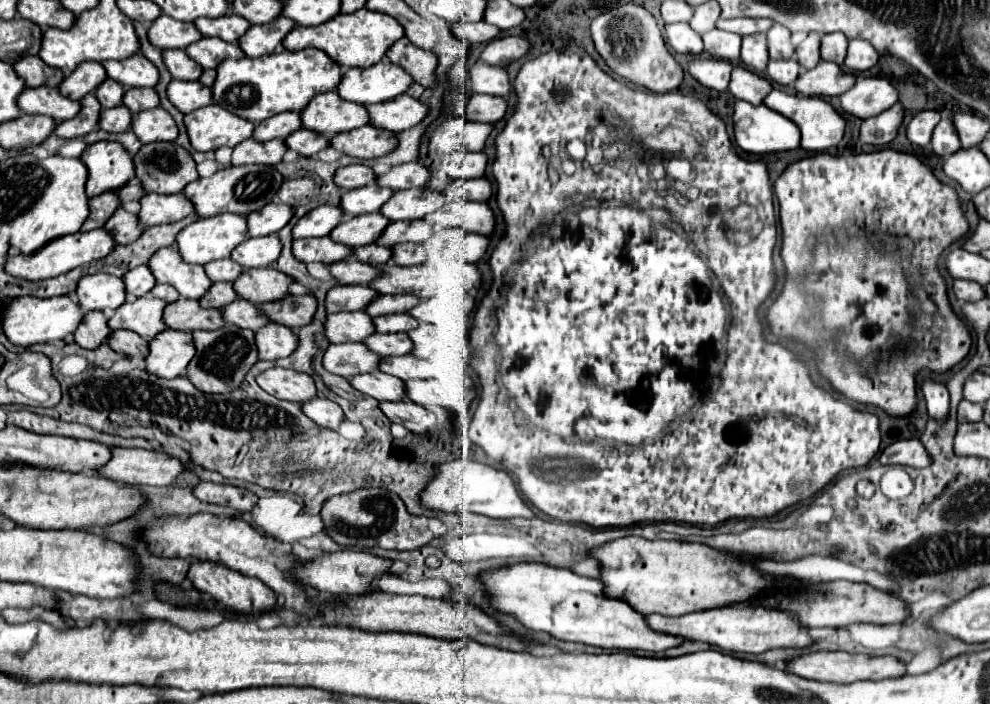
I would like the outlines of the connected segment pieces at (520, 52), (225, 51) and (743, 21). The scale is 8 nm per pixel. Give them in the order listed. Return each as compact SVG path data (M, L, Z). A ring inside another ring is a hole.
M506 36L506 38L496 38L496 40L488 42L488 46L480 54L480 58L486 64L502 66L502 64L510 64L510 62L524 58L528 52L530 52L530 40L528 38Z
M202 38L186 48L188 56L202 64L202 68L216 68L226 58L242 58L244 52L238 44L224 42L220 38Z
M738 18L738 20L718 20L718 28L726 32L736 32L740 36L750 36L756 32L768 32L772 28L772 20L750 20L750 18Z

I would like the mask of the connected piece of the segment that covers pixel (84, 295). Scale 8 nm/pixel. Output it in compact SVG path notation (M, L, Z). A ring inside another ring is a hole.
M88 274L80 278L74 296L86 312L116 310L126 302L126 286L122 278L112 274Z

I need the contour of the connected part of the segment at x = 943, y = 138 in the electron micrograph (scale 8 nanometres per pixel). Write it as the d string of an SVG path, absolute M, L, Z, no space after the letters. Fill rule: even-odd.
M944 116L938 122L938 126L934 128L932 150L938 156L948 156L948 154L954 154L956 150L960 150L960 138L958 138L958 132L956 132L954 122L952 122L950 116Z

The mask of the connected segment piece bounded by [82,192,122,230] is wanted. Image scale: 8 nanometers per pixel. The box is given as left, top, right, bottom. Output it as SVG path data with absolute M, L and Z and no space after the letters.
M104 192L102 196L94 196L90 198L90 206L94 208L94 212L90 214L90 220L86 220L86 228L82 230L98 230L104 228L106 220L122 206L120 198L116 192Z

